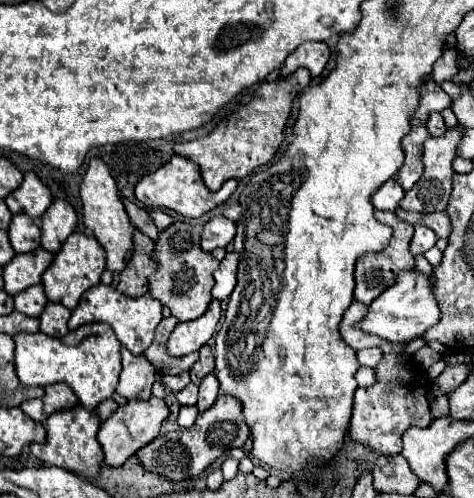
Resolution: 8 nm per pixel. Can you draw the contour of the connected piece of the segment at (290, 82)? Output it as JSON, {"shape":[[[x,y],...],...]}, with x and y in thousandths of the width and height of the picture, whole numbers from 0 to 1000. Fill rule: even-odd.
{"shape":[[[627,137],[614,153],[589,157],[584,165],[555,165],[534,193],[521,193],[500,229],[483,233],[483,241],[454,253],[454,261],[428,277],[369,289],[369,309],[407,321],[428,349],[428,361],[441,382],[462,382],[466,369],[483,357],[513,357],[530,349],[542,333],[563,329],[584,297],[597,285],[597,261],[614,225],[618,201],[635,189],[639,177],[652,173],[648,137]]]}

